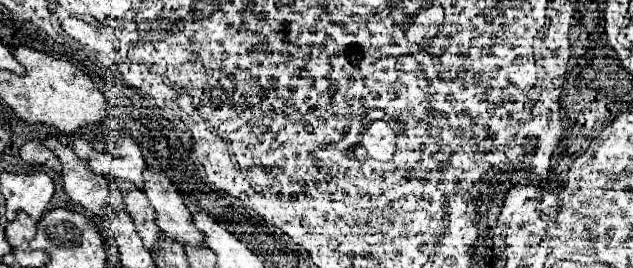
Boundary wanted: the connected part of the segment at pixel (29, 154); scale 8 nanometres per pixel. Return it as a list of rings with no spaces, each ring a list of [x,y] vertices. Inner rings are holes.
[[[27,142],[23,148],[21,148],[21,158],[29,164],[41,164],[41,166],[47,166],[51,170],[57,170],[61,172],[61,162],[59,158],[55,156],[55,152],[51,152],[45,144],[41,142]]]

